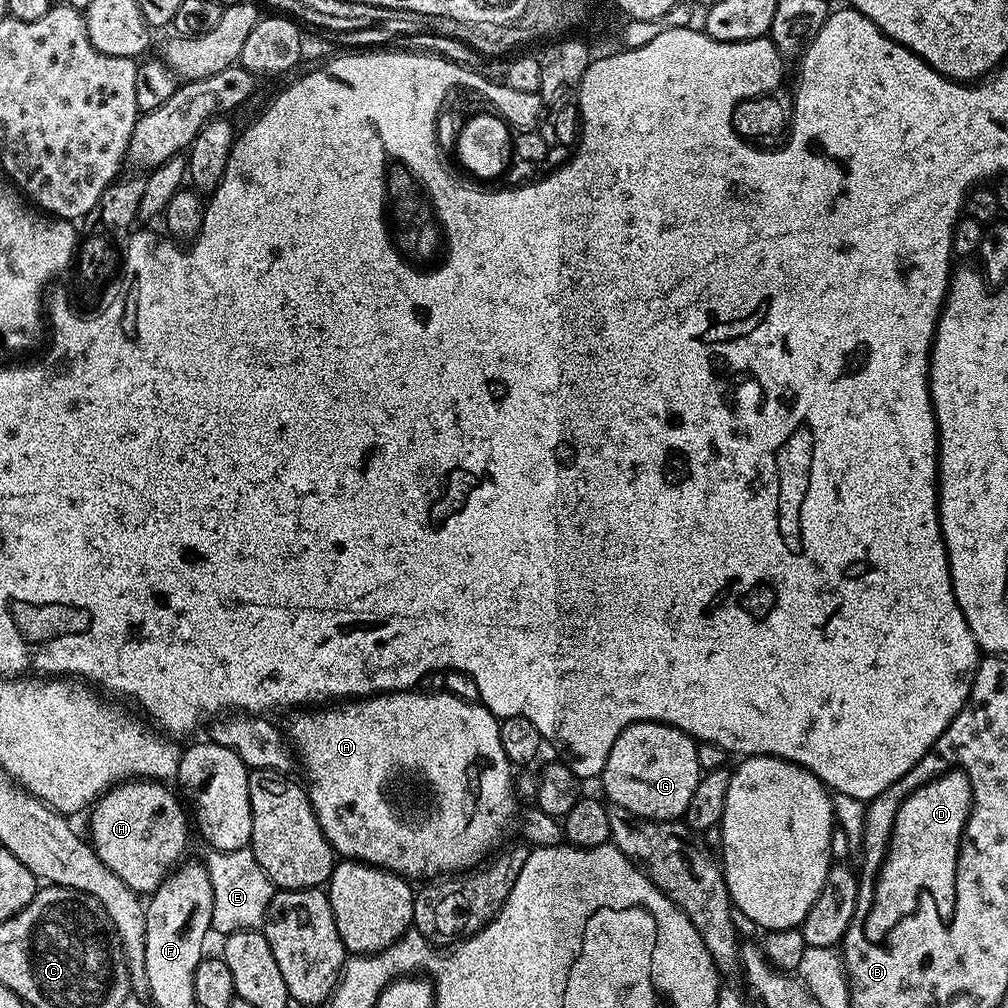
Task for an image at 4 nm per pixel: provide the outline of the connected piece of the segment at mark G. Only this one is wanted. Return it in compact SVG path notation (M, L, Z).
M641 722L629 724L610 746L610 758L602 773L603 795L615 807L647 820L674 820L683 817L702 769L696 753L697 741L670 724Z

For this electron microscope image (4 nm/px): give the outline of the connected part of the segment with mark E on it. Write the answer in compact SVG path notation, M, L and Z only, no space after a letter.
M246 846L234 850L218 850L205 857L204 863L214 891L214 911L211 915L213 931L227 936L230 933L261 929L276 888L254 858L252 850Z

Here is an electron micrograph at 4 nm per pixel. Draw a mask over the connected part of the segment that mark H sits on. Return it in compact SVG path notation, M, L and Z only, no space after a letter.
M126 780L109 788L90 808L92 817L88 820L88 832L92 835L90 843L93 850L126 886L139 894L155 892L156 887L185 859L190 816L184 813L179 798L168 788L171 787L155 780Z

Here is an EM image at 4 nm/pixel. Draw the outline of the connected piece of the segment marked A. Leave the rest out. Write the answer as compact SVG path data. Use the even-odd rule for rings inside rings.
M405 690L382 692L375 696L340 702L335 706L320 706L315 710L300 710L293 716L296 717L286 727L286 736L294 749L299 767L300 764L304 767L304 776L308 779L308 801L312 803L312 809L318 818L318 826L337 857L358 860L361 864L373 864L375 868L397 872L399 876L417 882L423 876L440 878L445 874L466 873L483 865L501 847L500 839L512 824L518 796L514 791L514 775L512 776L514 765L506 758L506 750L502 750L500 720L483 704L454 698L445 691Z

